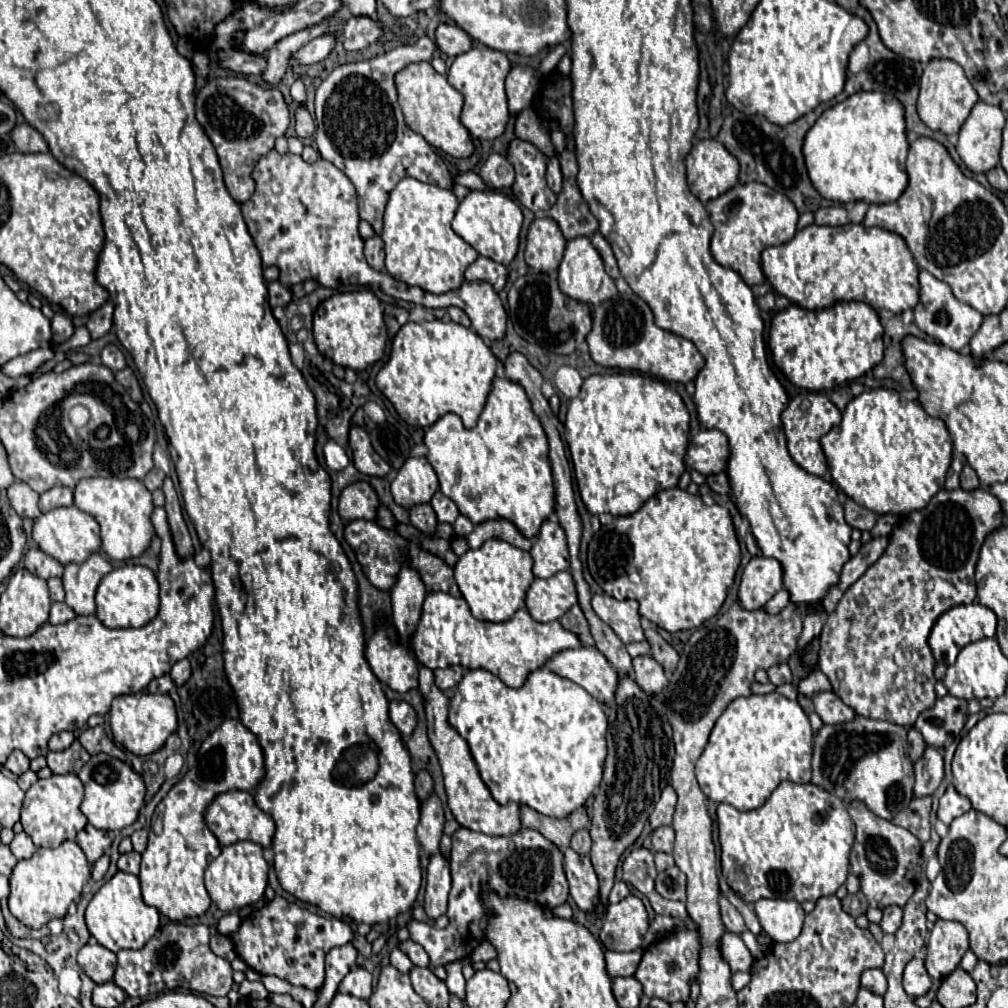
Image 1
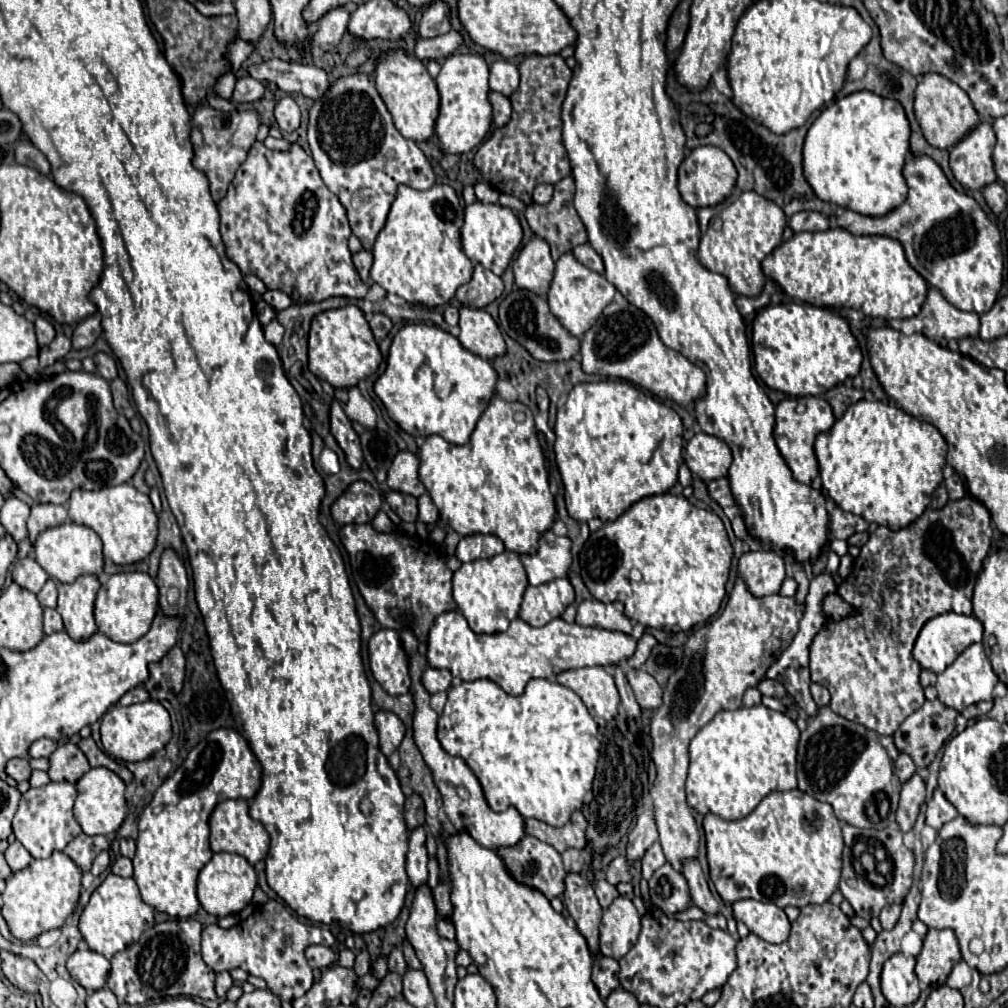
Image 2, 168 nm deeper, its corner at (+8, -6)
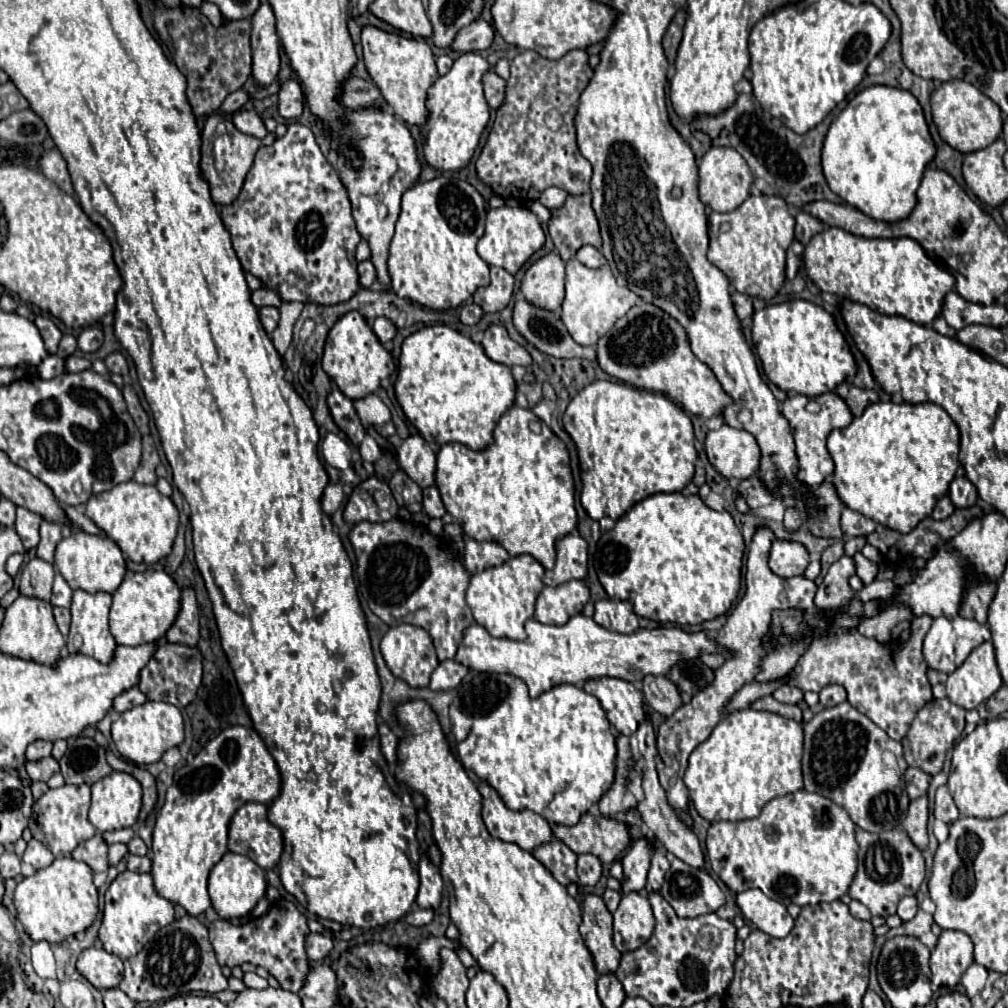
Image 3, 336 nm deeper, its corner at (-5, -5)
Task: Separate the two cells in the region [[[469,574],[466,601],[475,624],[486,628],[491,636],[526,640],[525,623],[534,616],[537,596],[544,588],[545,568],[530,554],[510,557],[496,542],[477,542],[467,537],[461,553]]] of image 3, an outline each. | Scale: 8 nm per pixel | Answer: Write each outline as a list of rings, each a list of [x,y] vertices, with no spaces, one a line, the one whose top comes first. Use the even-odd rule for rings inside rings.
[[[467,537],[461,553],[463,566],[469,577],[478,574],[486,568],[500,566],[510,559],[507,550],[496,542],[477,542]]]
[[[530,554],[510,557],[500,566],[486,568],[469,577],[466,601],[475,624],[486,628],[491,636],[526,640],[525,623],[534,616],[537,596],[544,588],[545,568]]]

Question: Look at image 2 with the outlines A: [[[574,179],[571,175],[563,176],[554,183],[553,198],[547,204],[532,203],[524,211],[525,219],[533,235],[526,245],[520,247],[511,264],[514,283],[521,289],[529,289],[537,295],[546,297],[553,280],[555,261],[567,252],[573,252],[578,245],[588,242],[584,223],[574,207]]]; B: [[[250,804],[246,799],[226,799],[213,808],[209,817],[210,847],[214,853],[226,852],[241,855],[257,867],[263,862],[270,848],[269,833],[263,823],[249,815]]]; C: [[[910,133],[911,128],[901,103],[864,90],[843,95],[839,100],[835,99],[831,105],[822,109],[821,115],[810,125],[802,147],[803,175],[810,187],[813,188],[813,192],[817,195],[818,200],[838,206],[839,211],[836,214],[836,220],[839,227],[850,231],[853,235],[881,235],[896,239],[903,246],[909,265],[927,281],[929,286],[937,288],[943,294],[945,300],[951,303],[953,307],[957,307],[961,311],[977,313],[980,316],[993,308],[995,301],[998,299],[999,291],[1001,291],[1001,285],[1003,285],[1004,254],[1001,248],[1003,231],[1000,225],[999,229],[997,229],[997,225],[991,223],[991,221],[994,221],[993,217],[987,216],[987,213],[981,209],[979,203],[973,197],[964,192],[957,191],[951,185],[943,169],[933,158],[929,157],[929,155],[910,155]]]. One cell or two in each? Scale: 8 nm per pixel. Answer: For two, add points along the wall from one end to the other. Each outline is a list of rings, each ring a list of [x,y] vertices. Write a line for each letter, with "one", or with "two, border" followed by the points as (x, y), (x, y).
A: two, border (535, 235), (540, 236), (544, 240), (549, 247), (550, 255), (555, 260)
B: one
C: two, border (909, 154), (901, 169), (907, 193), (900, 204), (878, 216), (850, 208), (839, 209)

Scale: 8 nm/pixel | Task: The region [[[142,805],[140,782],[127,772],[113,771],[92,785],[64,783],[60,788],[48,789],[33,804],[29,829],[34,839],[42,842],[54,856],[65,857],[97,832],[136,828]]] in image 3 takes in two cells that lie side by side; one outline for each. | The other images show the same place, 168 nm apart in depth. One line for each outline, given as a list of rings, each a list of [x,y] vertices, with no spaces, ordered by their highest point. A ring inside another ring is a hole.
[[[113,771],[91,785],[91,805],[87,814],[97,832],[136,828],[143,805],[143,791],[140,782],[127,772]]]
[[[63,784],[60,788],[48,789],[33,804],[29,829],[35,840],[42,842],[56,857],[71,855],[72,850],[97,834],[96,828],[88,820],[91,805],[91,785]]]

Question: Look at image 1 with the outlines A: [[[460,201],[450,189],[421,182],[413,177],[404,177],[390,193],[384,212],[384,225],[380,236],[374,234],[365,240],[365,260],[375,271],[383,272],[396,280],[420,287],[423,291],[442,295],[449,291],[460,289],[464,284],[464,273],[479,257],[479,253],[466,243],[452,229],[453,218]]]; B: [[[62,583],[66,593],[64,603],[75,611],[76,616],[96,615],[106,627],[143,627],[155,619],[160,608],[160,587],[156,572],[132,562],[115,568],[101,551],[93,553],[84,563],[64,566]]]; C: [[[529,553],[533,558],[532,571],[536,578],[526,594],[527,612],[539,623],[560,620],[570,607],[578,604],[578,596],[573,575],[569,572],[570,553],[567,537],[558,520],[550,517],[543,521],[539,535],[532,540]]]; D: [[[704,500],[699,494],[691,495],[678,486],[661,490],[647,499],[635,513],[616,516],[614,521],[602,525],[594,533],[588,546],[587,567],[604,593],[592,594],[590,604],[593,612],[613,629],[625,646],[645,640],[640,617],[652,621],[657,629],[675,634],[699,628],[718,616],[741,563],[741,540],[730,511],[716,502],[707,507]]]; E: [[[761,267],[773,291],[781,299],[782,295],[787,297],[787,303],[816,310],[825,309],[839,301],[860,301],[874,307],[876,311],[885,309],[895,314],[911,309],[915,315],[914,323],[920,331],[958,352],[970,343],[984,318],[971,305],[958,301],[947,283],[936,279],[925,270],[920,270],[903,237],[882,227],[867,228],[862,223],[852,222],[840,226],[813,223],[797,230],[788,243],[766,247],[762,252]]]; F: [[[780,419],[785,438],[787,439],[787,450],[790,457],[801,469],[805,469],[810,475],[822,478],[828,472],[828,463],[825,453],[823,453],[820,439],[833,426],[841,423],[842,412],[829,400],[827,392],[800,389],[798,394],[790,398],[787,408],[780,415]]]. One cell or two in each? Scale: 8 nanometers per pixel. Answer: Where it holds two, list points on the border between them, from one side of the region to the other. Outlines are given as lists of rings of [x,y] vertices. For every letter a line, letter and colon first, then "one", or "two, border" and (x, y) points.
A: two, border (380, 235), (383, 243), (384, 269)
B: two, border (114, 568), (96, 586), (94, 594), (96, 614)
C: two, border (568, 570), (559, 570), (546, 578), (536, 578)
D: two, border (603, 593), (610, 594), (617, 599), (634, 599), (638, 604), (637, 610), (640, 616)
E: two, border (920, 270), (917, 276), (919, 298), (918, 302), (911, 309)
F: one

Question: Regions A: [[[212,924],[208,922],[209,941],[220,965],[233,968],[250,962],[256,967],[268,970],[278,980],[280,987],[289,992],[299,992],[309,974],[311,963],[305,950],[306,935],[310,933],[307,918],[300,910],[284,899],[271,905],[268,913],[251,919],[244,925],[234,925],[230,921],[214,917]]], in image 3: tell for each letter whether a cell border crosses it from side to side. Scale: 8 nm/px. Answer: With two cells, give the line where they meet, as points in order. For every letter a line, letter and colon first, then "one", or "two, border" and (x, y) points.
A: one

